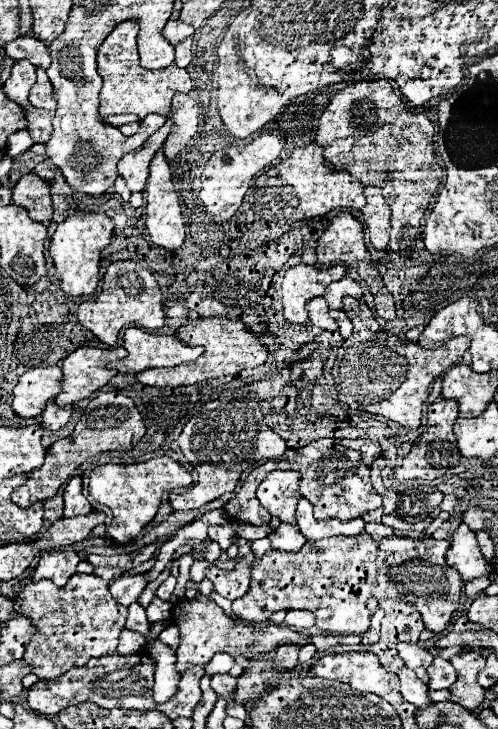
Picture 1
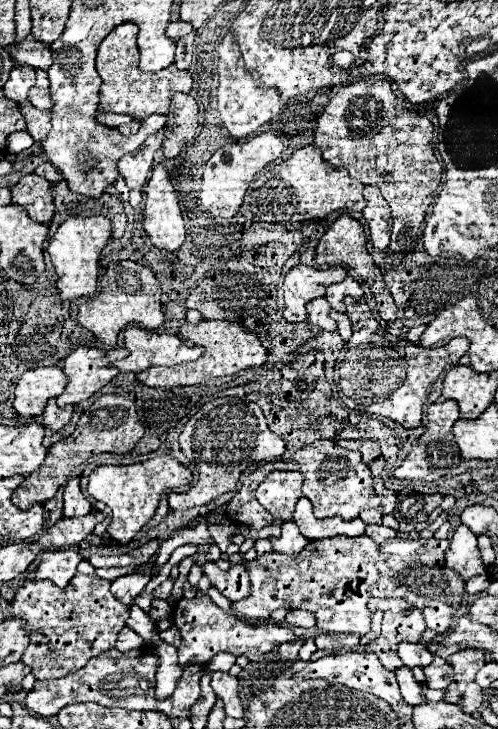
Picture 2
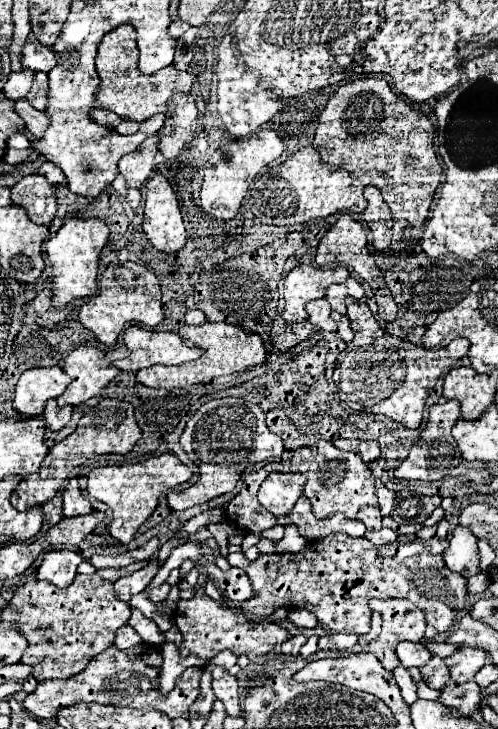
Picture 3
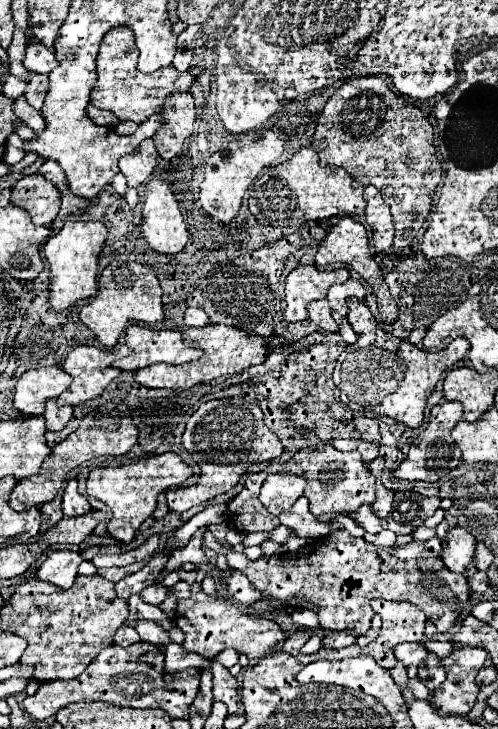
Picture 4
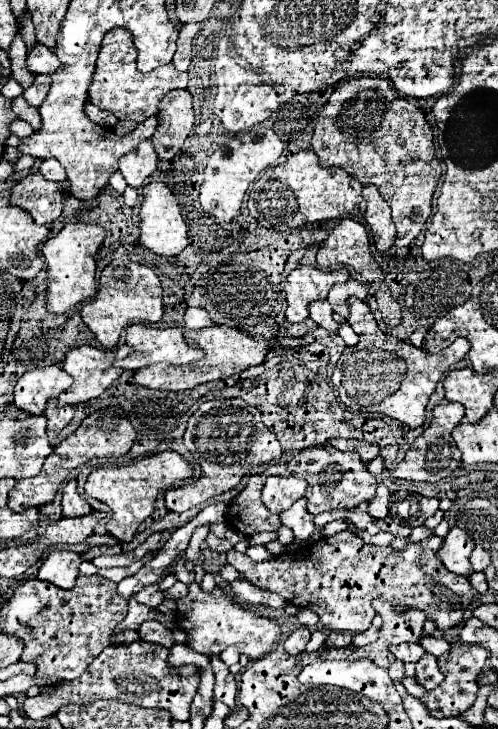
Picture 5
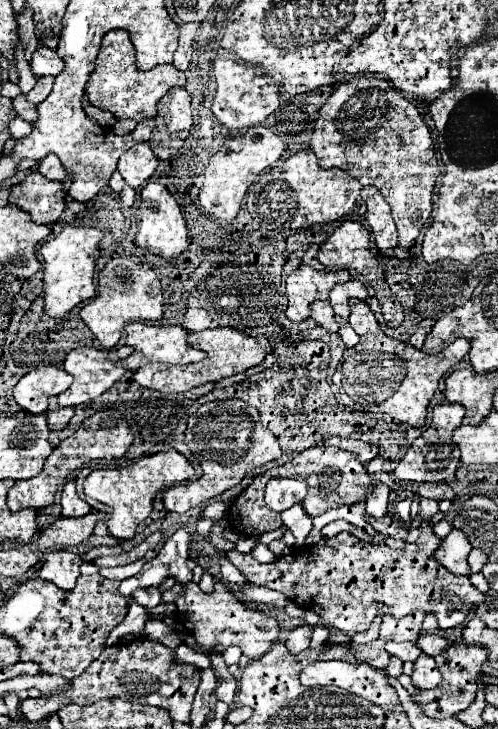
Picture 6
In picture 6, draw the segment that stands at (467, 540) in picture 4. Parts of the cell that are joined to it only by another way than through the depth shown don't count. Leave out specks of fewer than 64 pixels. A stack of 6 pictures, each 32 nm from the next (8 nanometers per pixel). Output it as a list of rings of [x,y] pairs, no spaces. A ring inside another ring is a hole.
[[[452,530],[442,544],[436,548],[434,558],[448,568],[452,574],[464,574],[470,576],[470,566],[468,566],[468,554],[470,554],[472,546],[468,542],[468,538],[464,536],[464,532],[460,530]]]

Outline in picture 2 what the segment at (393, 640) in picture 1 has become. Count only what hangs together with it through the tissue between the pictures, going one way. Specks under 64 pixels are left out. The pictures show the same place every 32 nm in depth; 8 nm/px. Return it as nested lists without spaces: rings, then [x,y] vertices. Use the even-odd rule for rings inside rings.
[[[371,598],[367,604],[369,610],[382,610],[384,617],[381,624],[381,634],[378,640],[372,640],[366,646],[354,646],[356,652],[374,652],[380,656],[380,662],[388,670],[400,668],[400,658],[397,654],[398,641],[411,640],[413,643],[421,640],[426,624],[422,612],[411,603],[400,598]]]

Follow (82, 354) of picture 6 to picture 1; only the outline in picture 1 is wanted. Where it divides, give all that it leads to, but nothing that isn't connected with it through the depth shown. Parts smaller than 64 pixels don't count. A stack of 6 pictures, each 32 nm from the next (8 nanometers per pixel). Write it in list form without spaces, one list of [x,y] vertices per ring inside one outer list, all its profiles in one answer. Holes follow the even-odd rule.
[[[88,346],[74,350],[62,364],[64,388],[56,396],[56,404],[66,406],[80,402],[90,394],[98,392],[102,386],[106,386],[110,378],[118,374],[118,370],[108,368],[110,354],[112,352],[108,350]]]

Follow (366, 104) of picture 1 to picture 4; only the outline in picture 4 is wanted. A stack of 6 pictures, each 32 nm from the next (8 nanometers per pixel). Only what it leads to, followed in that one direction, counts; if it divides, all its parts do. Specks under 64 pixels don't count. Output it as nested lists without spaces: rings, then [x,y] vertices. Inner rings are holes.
[[[366,76],[342,84],[332,94],[332,98],[326,102],[324,110],[318,116],[316,132],[312,136],[312,148],[318,152],[322,166],[340,166],[352,178],[360,180],[362,184],[374,184],[380,190],[386,204],[390,204],[392,208],[392,220],[396,228],[394,246],[402,248],[410,246],[422,230],[432,208],[432,194],[442,176],[442,168],[436,158],[432,138],[434,128],[420,108],[416,108],[406,96],[396,92],[388,84],[388,80],[380,76]]]

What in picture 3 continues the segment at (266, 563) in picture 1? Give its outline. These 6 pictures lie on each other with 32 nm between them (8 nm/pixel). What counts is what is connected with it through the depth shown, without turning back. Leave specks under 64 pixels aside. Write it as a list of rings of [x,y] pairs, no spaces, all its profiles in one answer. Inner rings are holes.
[[[332,534],[332,536],[326,536],[324,540],[314,540],[314,542],[310,542],[308,544],[308,548],[306,550],[302,550],[302,552],[298,552],[298,554],[262,554],[262,556],[258,556],[258,560],[247,561],[243,552],[230,553],[227,555],[227,561],[232,567],[239,567],[244,569],[246,572],[246,576],[250,578],[250,582],[252,582],[252,586],[254,586],[254,592],[258,594],[258,596],[254,596],[252,600],[248,600],[248,602],[244,602],[244,614],[248,614],[248,616],[270,616],[276,608],[306,608],[306,610],[310,610],[310,612],[314,612],[316,616],[318,616],[318,624],[326,630],[326,632],[350,632],[350,634],[366,634],[368,630],[370,630],[370,608],[368,608],[368,600],[372,600],[372,598],[406,598],[406,600],[410,600],[410,602],[414,602],[420,610],[424,610],[424,614],[426,614],[426,620],[428,620],[428,624],[432,624],[438,632],[446,632],[452,624],[454,624],[454,618],[456,618],[456,614],[462,610],[462,606],[464,606],[464,602],[466,602],[466,594],[468,594],[468,590],[466,590],[466,578],[462,578],[462,576],[456,576],[452,570],[448,570],[446,566],[444,566],[444,560],[442,560],[442,552],[444,552],[444,548],[446,548],[446,540],[440,540],[440,538],[430,538],[430,540],[414,540],[414,542],[408,542],[408,544],[404,544],[404,542],[394,542],[394,544],[388,544],[388,546],[382,546],[382,548],[376,548],[372,542],[368,542],[366,538],[352,538],[352,536],[346,536],[346,534]]]

